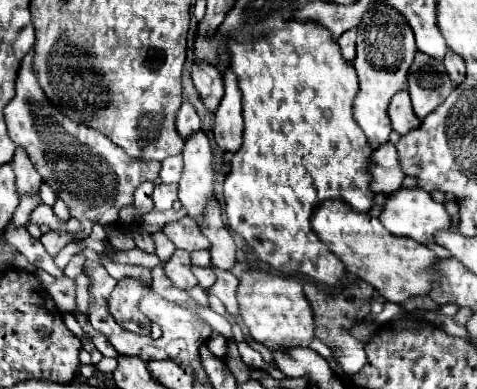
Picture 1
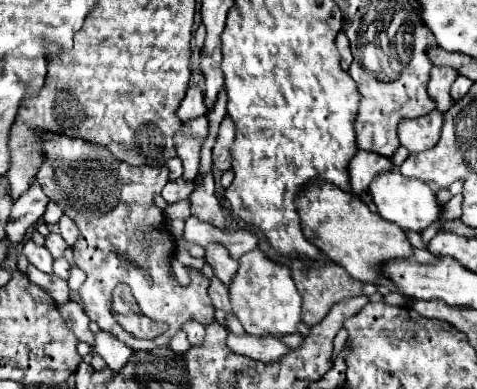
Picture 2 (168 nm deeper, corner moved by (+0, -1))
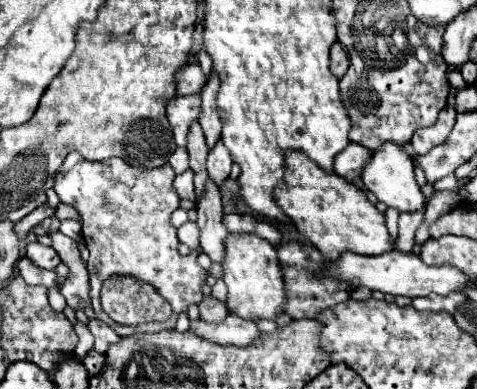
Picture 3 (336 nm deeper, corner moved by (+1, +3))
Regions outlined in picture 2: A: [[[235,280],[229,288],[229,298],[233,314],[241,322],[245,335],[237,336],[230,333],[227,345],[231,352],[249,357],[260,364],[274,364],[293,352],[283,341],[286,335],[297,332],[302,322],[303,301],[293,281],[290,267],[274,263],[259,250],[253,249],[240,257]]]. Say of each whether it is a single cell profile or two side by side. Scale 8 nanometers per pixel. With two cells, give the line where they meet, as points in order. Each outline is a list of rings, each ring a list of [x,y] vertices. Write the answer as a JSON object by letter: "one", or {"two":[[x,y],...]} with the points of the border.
{"A":{"two":[[246,334],[263,338],[280,340]]}}

